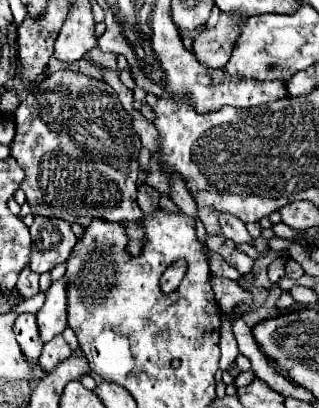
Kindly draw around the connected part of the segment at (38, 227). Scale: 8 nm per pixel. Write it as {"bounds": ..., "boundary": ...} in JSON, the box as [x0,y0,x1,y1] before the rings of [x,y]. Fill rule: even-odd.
{"bounds":[30,217,76,273],"boundary":[[[34,217],[30,233],[34,239],[30,269],[36,273],[44,273],[60,263],[66,263],[72,247],[76,245],[76,235],[64,219]]]}

